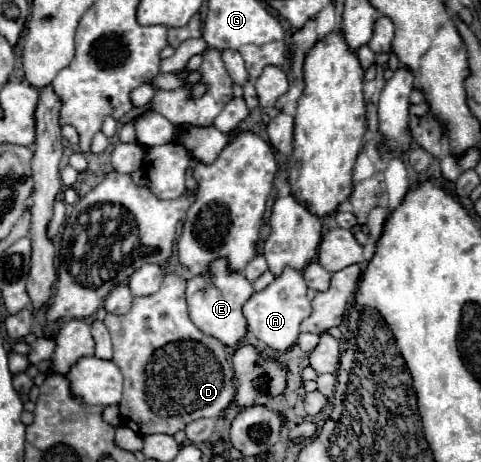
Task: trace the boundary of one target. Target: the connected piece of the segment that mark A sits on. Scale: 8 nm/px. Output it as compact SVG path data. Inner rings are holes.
M286 267L286 271L274 279L272 285L268 285L264 291L254 293L248 303L244 305L244 317L248 321L248 331L262 341L264 345L268 345L274 351L288 351L298 335L300 335L300 323L302 319L306 319L312 313L310 301L306 297L306 283L300 271L292 271L290 267Z

